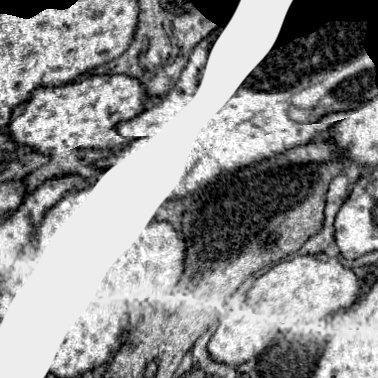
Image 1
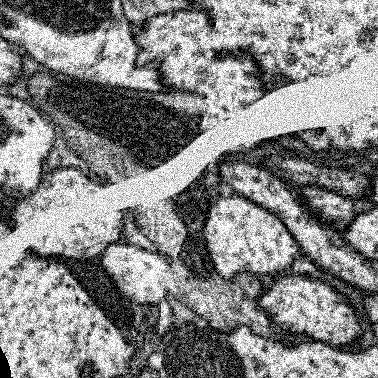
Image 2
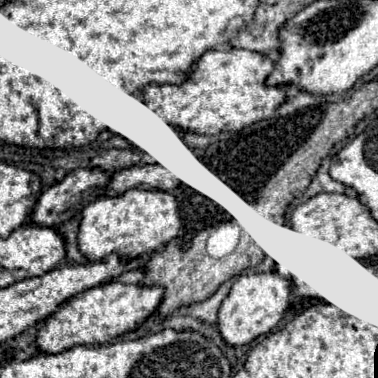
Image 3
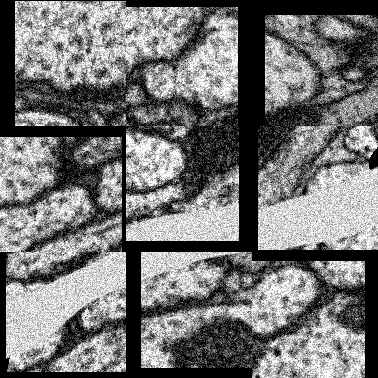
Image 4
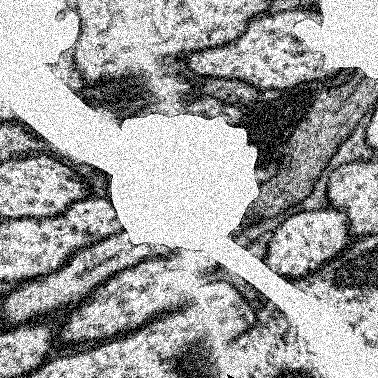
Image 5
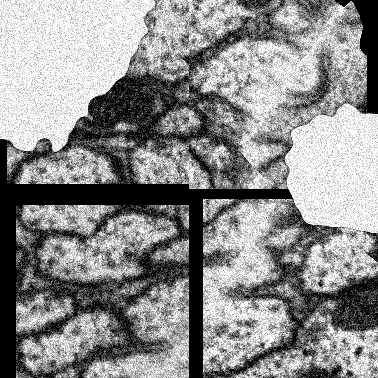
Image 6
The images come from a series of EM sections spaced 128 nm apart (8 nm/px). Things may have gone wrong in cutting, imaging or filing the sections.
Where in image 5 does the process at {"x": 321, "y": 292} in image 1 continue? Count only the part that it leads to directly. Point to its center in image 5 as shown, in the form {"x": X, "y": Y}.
{"x": 370, "y": 194}

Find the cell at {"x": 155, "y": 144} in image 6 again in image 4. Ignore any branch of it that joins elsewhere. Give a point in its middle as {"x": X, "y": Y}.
{"x": 136, "y": 161}

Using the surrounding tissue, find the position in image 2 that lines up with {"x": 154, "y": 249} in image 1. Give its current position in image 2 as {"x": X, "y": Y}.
{"x": 241, "y": 233}

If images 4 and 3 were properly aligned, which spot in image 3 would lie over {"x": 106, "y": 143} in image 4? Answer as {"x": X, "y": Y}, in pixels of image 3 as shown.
{"x": 94, "y": 176}

